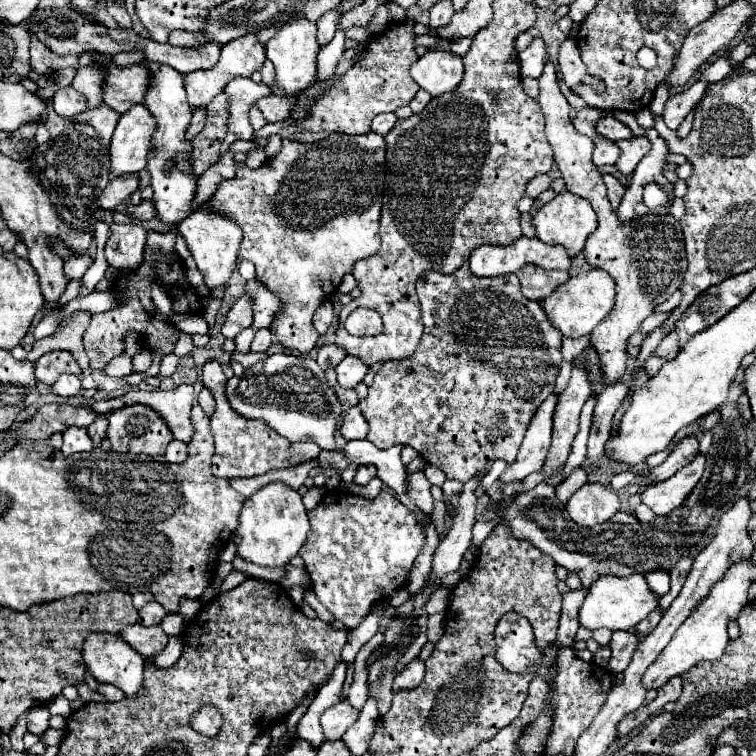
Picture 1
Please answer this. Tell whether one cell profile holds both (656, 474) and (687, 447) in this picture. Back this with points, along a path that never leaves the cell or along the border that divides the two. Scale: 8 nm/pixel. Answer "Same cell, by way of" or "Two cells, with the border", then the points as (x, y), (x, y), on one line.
Same cell, by way of (676, 457)

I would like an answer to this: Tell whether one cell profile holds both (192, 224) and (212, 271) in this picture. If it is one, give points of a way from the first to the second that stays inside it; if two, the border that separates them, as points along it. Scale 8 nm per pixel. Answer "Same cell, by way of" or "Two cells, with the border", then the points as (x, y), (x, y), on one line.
Same cell, by way of (211, 253)

